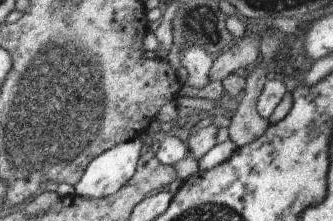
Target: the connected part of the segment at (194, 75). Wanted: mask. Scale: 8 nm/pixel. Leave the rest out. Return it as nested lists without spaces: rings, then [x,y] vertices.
[[[193,46],[181,49],[179,59],[182,66],[181,71],[186,74],[183,80],[184,85],[200,89],[208,85],[208,73],[213,63],[212,56],[204,52],[200,47]]]

